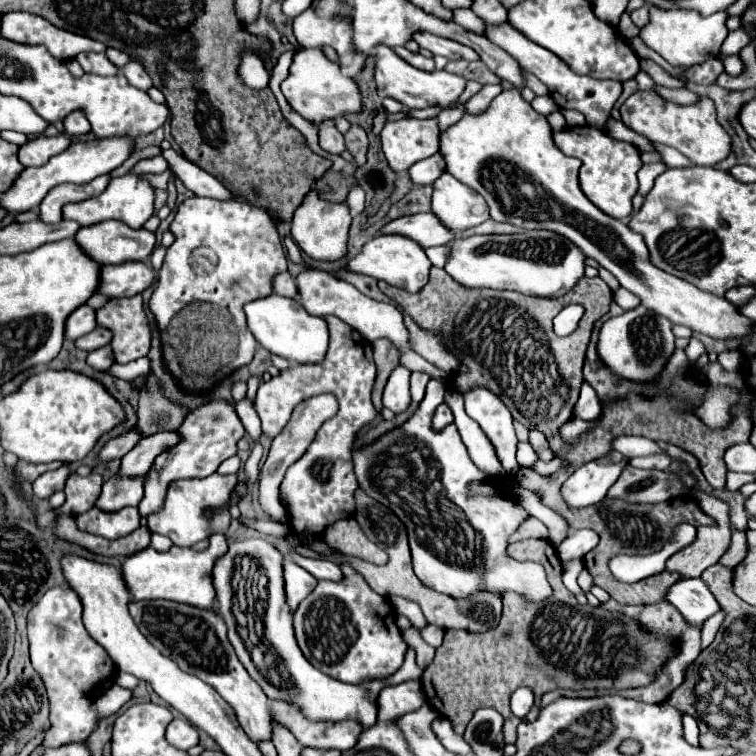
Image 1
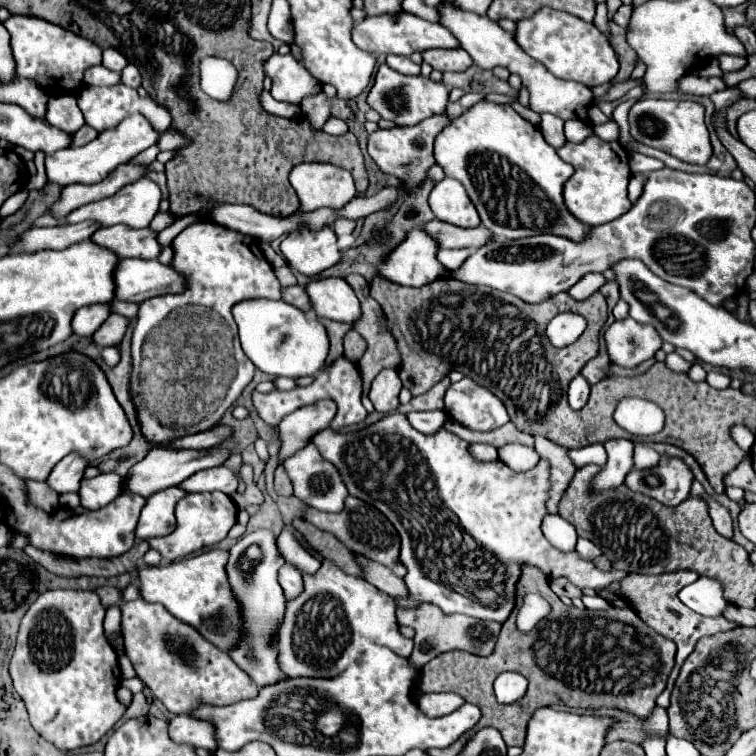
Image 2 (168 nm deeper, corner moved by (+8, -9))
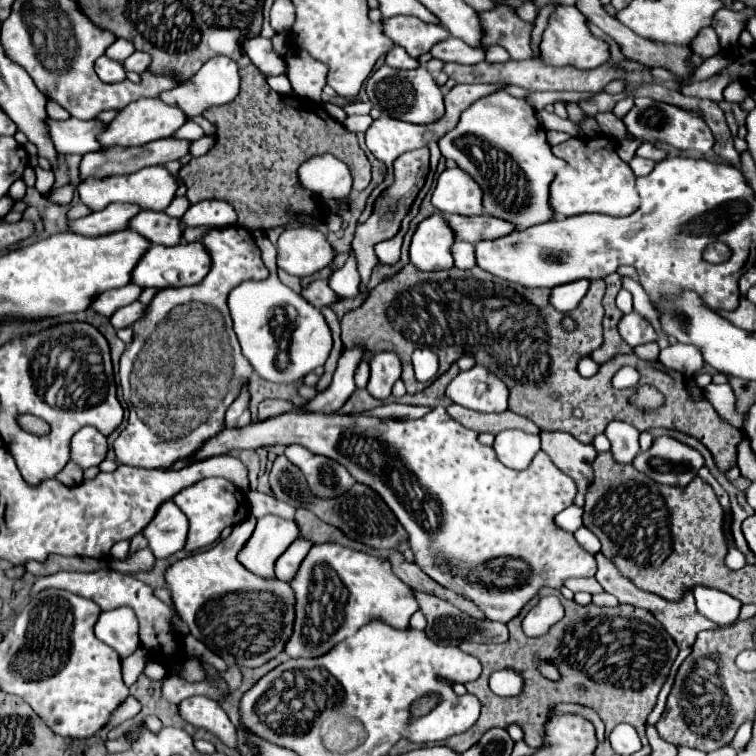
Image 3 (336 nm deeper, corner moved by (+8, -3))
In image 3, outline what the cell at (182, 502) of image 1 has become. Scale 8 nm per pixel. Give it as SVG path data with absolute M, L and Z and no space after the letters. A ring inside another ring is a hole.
M202 478L194 482L192 486L186 486L186 490L180 490L174 498L174 504L186 514L190 522L188 530L188 542L186 550L198 550L204 546L210 546L220 538L220 532L228 526L236 526L238 522L246 520L250 514L250 504L248 498L242 490L238 490L230 480L226 478Z

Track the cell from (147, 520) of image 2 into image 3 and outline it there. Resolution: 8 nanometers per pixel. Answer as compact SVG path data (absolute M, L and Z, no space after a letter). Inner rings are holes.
M164 502L156 518L144 528L144 536L150 542L150 550L156 558L168 558L170 554L186 546L188 520L182 510L172 502Z

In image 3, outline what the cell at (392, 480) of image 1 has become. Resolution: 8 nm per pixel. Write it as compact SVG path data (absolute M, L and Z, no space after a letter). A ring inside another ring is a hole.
M436 406L432 412L428 412L426 416L418 418L418 420L398 420L398 422L394 422L394 420L380 420L380 418L368 418L368 416L340 416L340 414L326 416L326 414L318 414L318 412L312 412L312 414L310 414L310 412L302 412L302 414L300 414L300 412L282 414L282 416L270 418L270 420L252 422L252 424L240 428L240 430L222 430L218 436L214 436L212 440L208 440L208 442L194 454L194 458L196 458L196 460L204 460L204 458L210 458L210 456L214 456L214 454L226 454L226 452L230 452L232 448L260 448L260 446L274 446L274 444L284 444L284 446L300 444L300 446L308 448L308 450L314 452L314 454L322 454L322 456L326 456L326 458L332 458L332 460L344 464L344 466L348 468L348 472L350 472L358 482L362 482L362 484L374 488L374 490L384 498L384 502L390 506L390 510L396 514L396 518L400 520L400 524L406 528L410 546L412 546L412 550L414 550L414 554L416 554L416 564L418 564L430 578L434 578L438 584L442 584L442 586L446 586L446 588L458 592L460 596L472 600L472 602L486 614L486 618L490 618L490 620L498 620L498 622L504 622L504 624L506 624L506 622L510 622L514 616L520 614L520 610L540 592L540 588L544 588L544 586L562 588L566 578L580 578L580 576L594 576L594 574L596 574L594 556L592 556L590 552L586 552L586 550L576 542L576 538L574 538L572 532L566 532L566 530L558 528L556 522L554 522L554 518L556 518L558 512L562 512L564 508L568 508L568 506L574 504L574 496L576 496L574 480L572 480L568 474L564 474L562 470L558 470L558 468L554 466L554 462L550 460L550 456L548 456L546 452L542 452L542 450L534 456L532 464L530 464L526 470L518 472L518 470L506 468L506 466L496 458L496 452L494 452L492 446L480 444L478 438L476 438L476 432L474 432L474 430L468 430L468 428L464 428L460 422L452 420L452 418L446 414L446 408L442 408L442 406ZM366 438L378 440L378 442L382 444L382 448L384 448L392 458L398 460L398 464L382 464L382 468L380 468L380 464L376 464L374 468L366 468L366 464L364 464L364 456L366 456L366 454L364 454L364 440L366 440Z

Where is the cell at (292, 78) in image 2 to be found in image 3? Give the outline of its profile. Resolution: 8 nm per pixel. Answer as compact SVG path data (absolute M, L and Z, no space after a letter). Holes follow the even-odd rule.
M254 36L254 38L246 38L242 42L244 52L248 54L248 58L252 60L252 64L266 76L276 76L276 74L284 74L286 72L286 62L272 50L272 44L268 38L262 36Z

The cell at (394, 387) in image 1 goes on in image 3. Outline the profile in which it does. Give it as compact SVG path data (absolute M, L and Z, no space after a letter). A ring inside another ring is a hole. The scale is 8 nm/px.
M376 352L370 360L370 380L366 390L378 398L386 400L392 392L394 382L402 374L402 362L394 352Z

